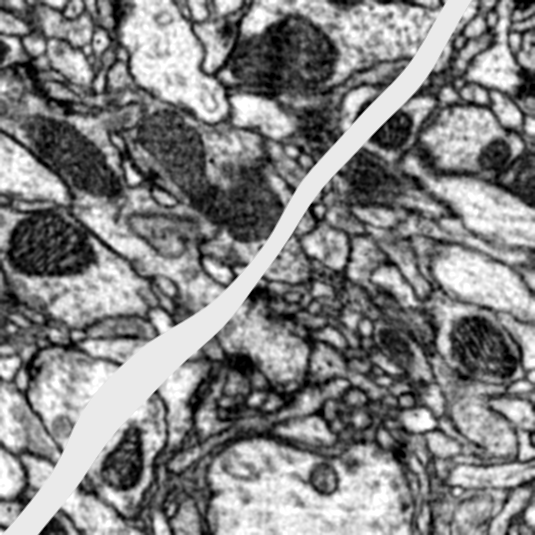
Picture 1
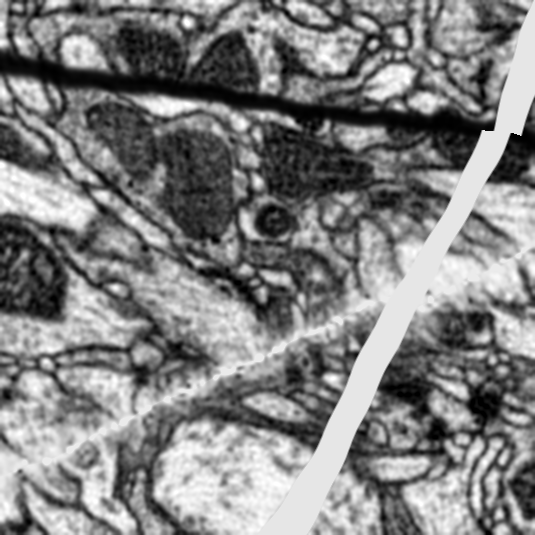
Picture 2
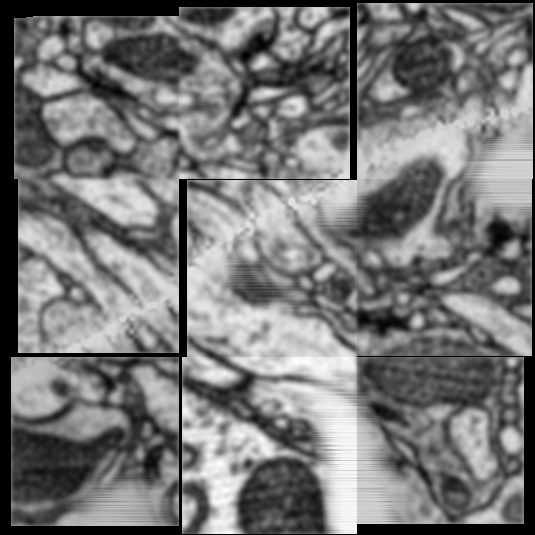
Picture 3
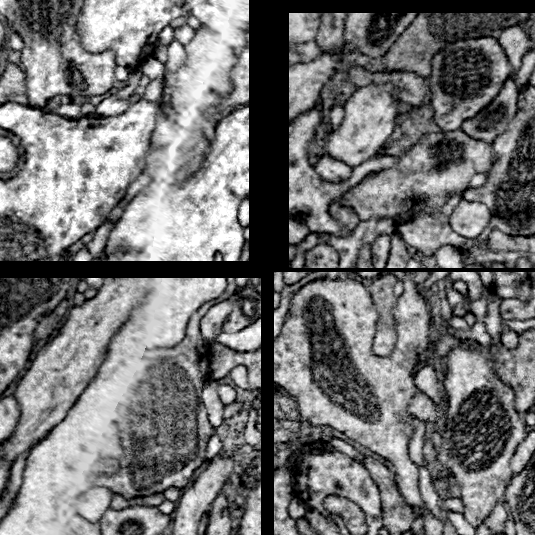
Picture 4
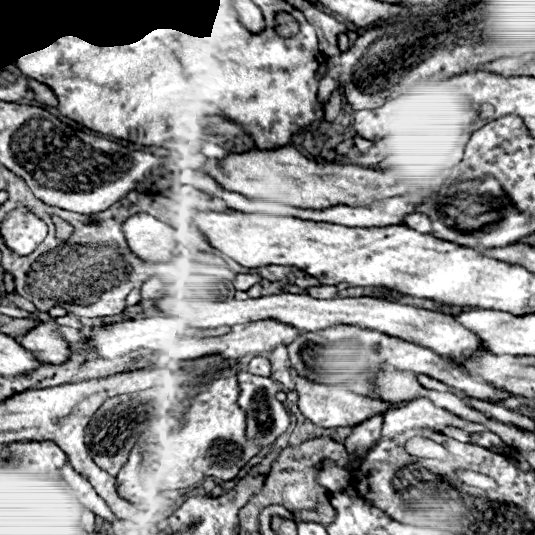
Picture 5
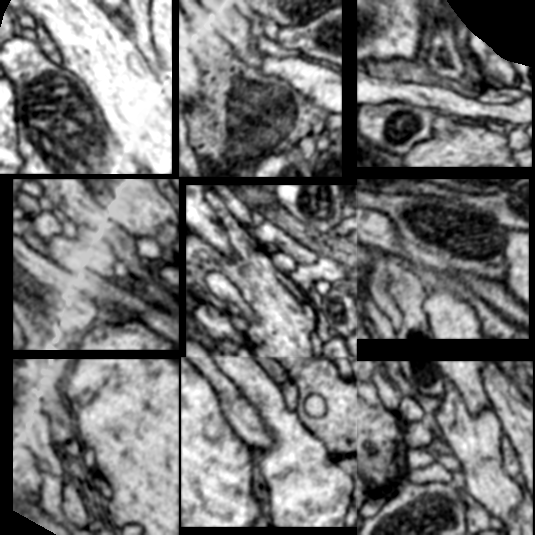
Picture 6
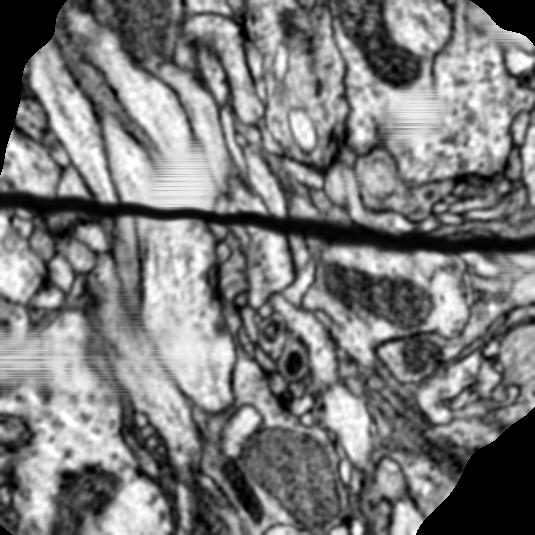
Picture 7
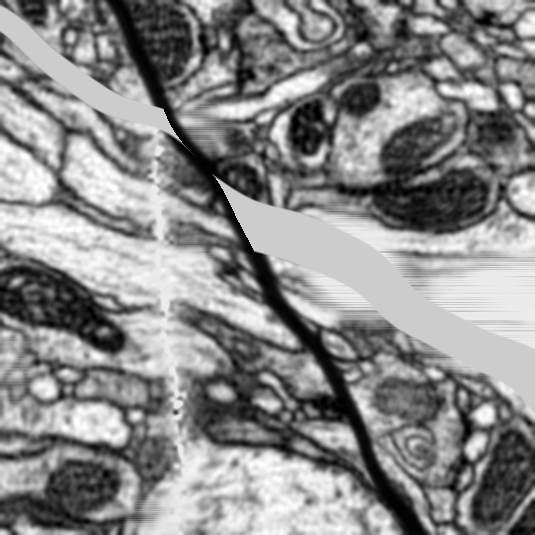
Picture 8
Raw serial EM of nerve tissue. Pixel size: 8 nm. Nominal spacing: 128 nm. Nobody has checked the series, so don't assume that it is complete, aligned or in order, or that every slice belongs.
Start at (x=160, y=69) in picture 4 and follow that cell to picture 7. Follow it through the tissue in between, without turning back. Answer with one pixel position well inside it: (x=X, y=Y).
(x=58, y=272)

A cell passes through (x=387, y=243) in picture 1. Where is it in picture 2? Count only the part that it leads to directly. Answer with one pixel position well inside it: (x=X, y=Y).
(x=346, y=242)

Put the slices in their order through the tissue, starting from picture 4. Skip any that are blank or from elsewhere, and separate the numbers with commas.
4, 3, 7, 5, 8, 6, 2, 1

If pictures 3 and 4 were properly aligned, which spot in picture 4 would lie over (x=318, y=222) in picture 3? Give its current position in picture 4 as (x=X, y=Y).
(x=323, y=285)

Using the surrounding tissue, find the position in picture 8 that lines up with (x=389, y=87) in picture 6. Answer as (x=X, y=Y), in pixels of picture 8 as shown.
(x=281, y=93)

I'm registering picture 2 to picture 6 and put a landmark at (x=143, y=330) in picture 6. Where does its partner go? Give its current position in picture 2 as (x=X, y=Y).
(x=191, y=425)

